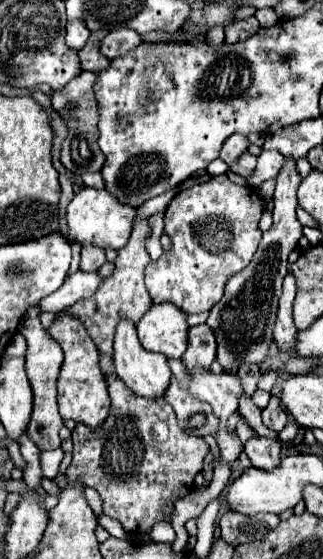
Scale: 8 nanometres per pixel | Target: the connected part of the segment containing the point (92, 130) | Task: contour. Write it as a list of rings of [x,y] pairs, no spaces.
[[[81,72],[63,90],[53,92],[53,98],[51,98],[53,108],[59,112],[59,116],[65,120],[65,124],[69,128],[69,136],[61,148],[61,162],[75,176],[81,176],[85,172],[99,172],[103,168],[103,162],[105,162],[105,156],[97,146],[99,110],[97,110],[97,100],[93,94],[93,82],[95,80],[97,80],[95,72]]]

